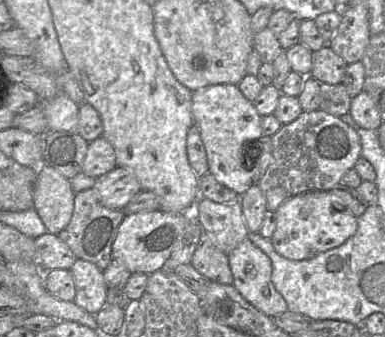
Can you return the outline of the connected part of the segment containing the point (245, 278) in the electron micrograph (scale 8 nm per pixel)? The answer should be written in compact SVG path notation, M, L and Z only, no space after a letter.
M248 237L228 254L228 259L233 275L233 285L246 301L269 317L275 317L288 310L286 301L272 282L270 258Z

